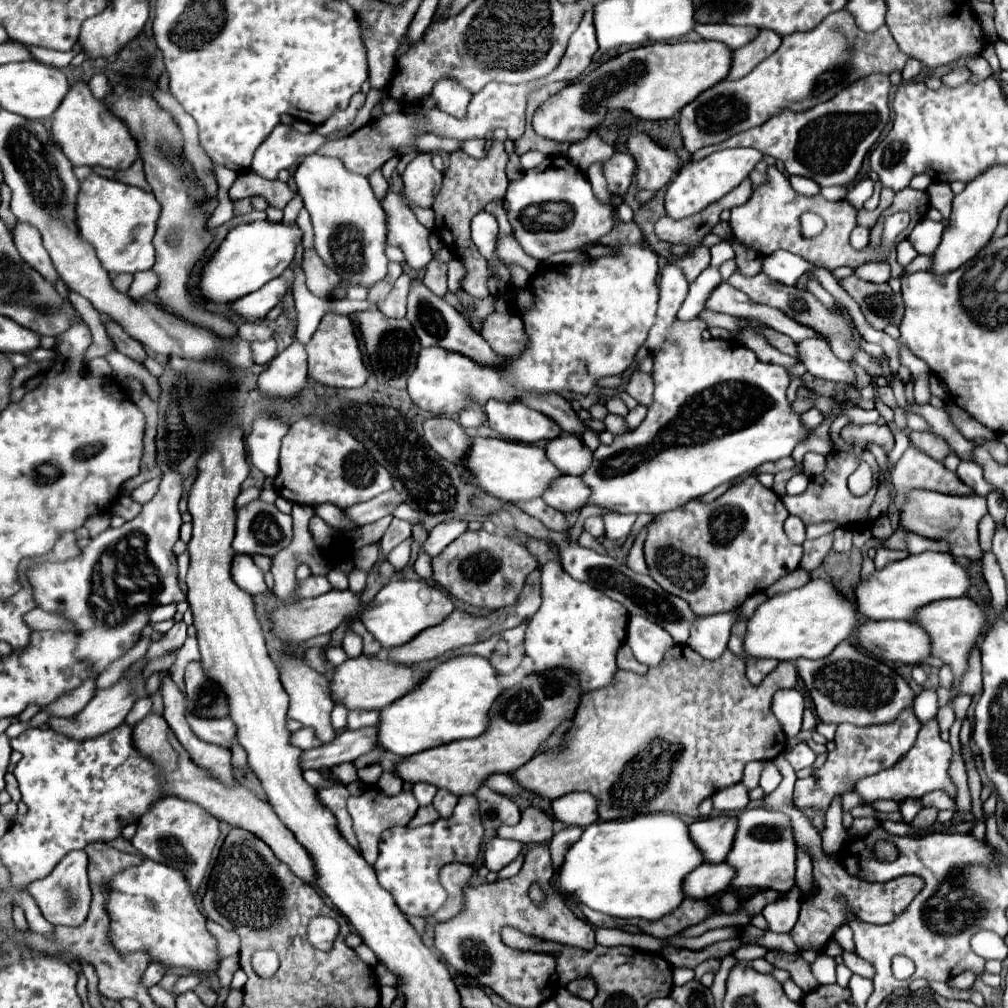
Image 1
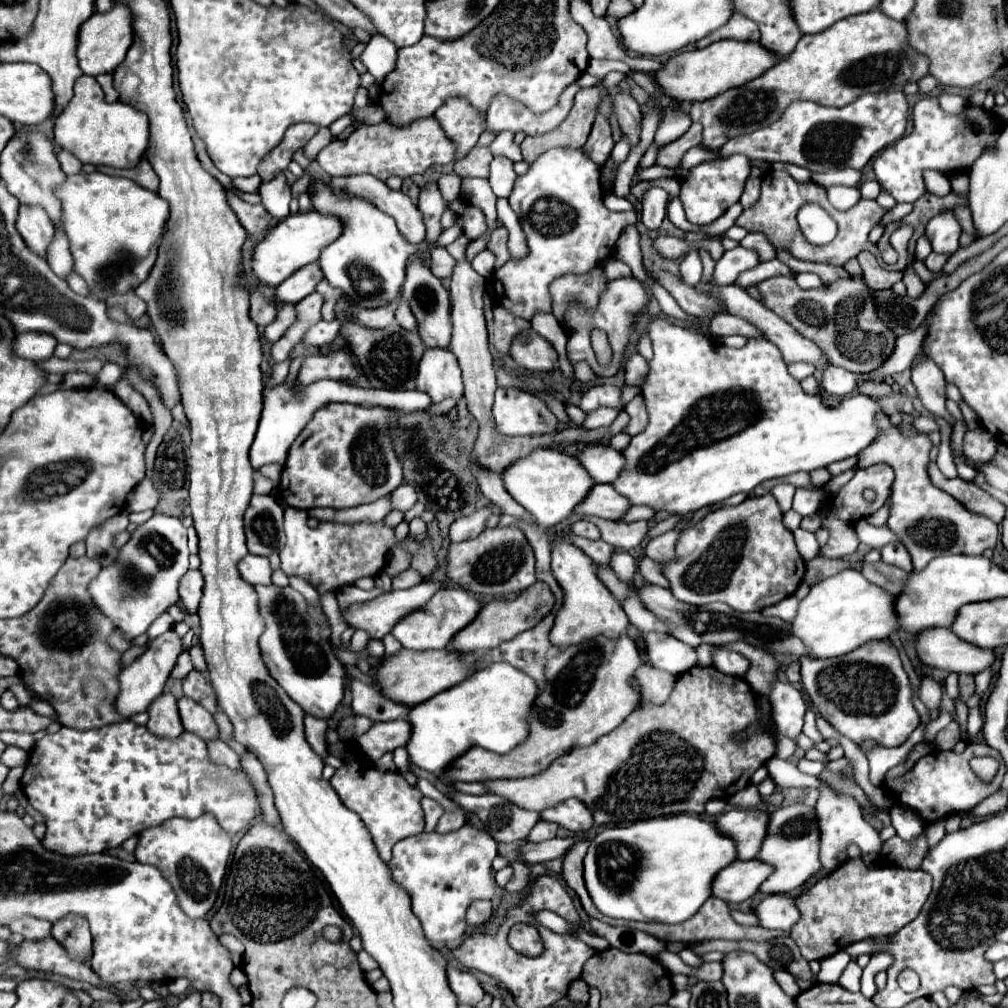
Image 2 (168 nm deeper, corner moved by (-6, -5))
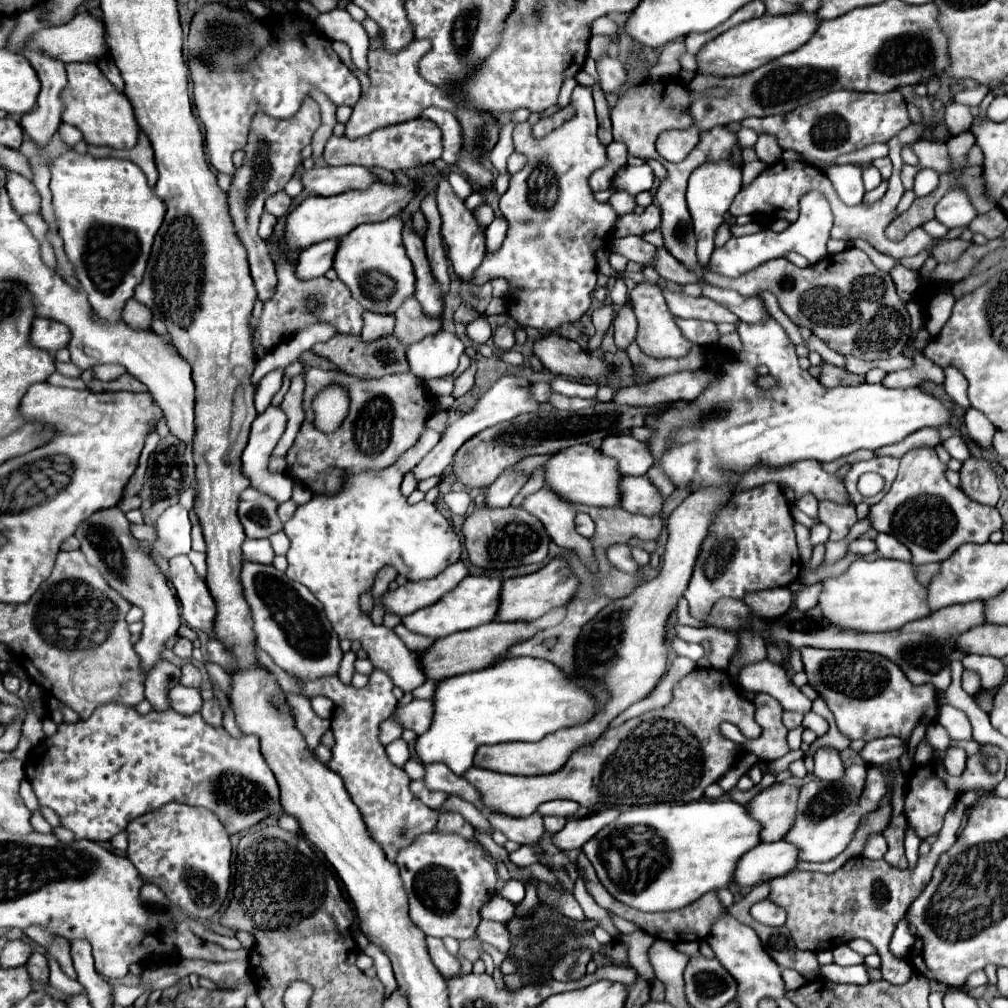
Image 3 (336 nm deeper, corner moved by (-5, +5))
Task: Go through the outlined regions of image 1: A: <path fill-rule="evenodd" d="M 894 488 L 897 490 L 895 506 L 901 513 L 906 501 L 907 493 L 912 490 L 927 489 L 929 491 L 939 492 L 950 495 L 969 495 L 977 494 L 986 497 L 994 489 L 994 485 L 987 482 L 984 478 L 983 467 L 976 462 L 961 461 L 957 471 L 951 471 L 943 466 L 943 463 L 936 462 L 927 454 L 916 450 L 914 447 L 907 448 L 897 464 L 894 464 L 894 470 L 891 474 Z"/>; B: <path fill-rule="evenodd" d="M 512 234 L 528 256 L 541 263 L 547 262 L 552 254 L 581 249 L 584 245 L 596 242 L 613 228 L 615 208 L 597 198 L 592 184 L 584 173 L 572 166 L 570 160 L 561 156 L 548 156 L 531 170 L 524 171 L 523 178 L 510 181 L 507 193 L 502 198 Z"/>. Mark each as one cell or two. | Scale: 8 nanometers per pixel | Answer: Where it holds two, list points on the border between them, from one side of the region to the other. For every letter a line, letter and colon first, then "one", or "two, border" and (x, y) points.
A: two, border (956, 471), (956, 475), (973, 492)
B: one

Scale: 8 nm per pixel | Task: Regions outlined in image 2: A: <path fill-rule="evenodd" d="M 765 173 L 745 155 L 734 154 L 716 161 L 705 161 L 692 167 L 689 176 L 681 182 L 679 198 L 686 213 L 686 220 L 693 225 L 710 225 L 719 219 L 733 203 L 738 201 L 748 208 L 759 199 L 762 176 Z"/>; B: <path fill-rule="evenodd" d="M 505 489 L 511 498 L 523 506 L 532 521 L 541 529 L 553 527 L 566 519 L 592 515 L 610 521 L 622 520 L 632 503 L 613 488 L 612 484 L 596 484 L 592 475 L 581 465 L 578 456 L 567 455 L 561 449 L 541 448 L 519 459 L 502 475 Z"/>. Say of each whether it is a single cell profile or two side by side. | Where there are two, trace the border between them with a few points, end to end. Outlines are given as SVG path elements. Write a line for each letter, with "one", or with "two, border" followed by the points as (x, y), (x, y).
A: two, border (752, 165), (744, 182), (744, 187), (739, 197), (740, 201)
B: two, border (595, 483), (587, 496), (575, 508), (575, 516)

